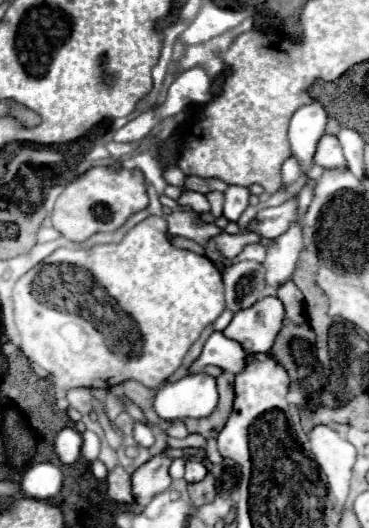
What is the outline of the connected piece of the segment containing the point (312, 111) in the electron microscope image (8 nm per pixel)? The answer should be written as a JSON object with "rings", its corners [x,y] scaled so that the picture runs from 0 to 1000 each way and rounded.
{"rings":[[[846,189],[824,205],[808,205],[786,227],[786,277],[791,292],[813,303],[818,326],[829,326],[846,314],[846,295],[856,288],[856,273],[867,258],[878,254],[883,239],[883,208],[867,189]]]}

